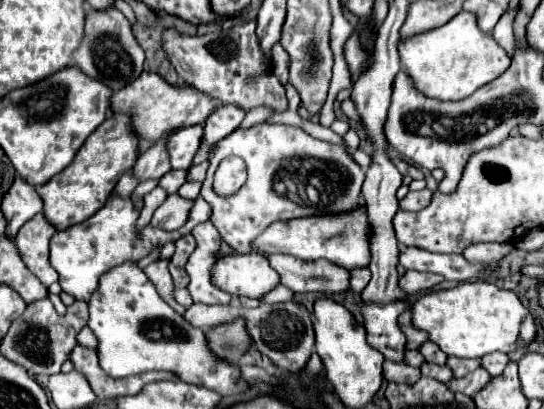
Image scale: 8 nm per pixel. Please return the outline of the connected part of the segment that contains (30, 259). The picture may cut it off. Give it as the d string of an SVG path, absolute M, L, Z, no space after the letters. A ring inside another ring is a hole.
M38 212L16 234L16 246L22 254L24 264L30 268L30 272L38 276L38 280L44 286L58 282L58 274L56 270L52 270L50 260L48 260L48 244L54 232L56 228L46 220L42 212Z

